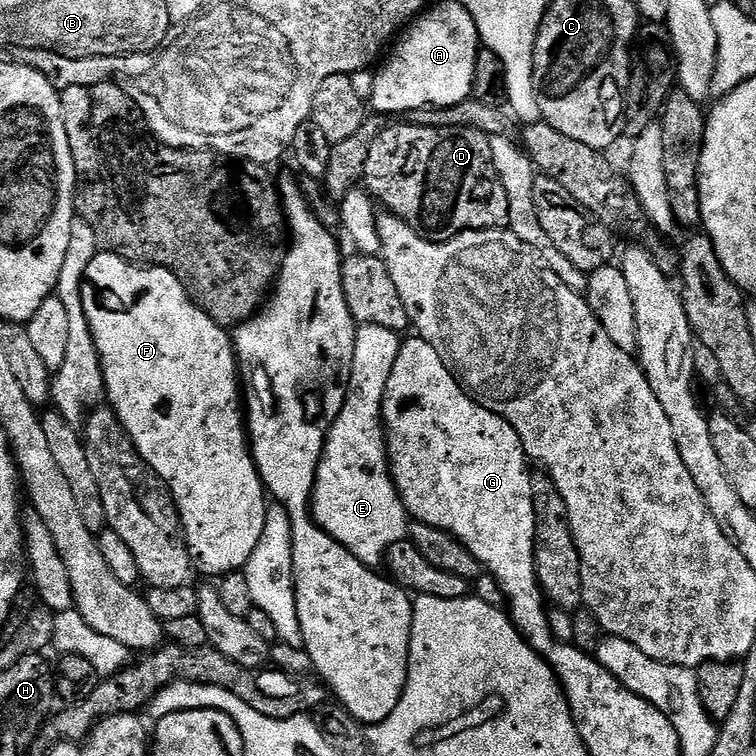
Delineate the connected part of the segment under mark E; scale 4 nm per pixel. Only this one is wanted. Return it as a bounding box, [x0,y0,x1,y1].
[310,324,410,566]

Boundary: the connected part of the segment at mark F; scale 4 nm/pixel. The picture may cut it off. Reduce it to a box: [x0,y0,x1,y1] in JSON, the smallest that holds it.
[82,251,270,578]

